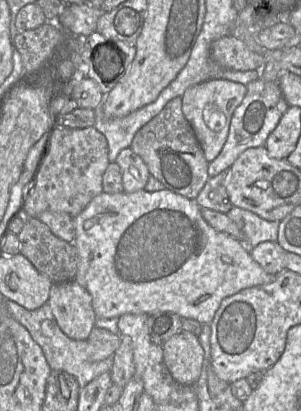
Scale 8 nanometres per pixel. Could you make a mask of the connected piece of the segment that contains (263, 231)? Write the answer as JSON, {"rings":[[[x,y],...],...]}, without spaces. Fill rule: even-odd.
{"rings":[[[235,206],[226,215],[240,228],[242,242],[250,248],[261,242],[278,240],[278,221],[265,220],[251,211]]]}

